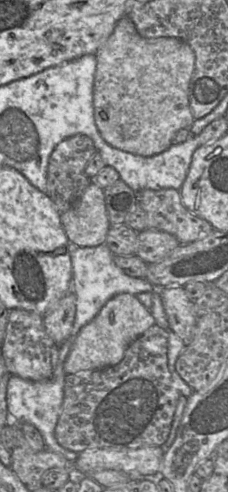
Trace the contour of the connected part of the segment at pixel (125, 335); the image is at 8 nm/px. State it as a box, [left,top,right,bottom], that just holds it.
[65,293,156,374]

